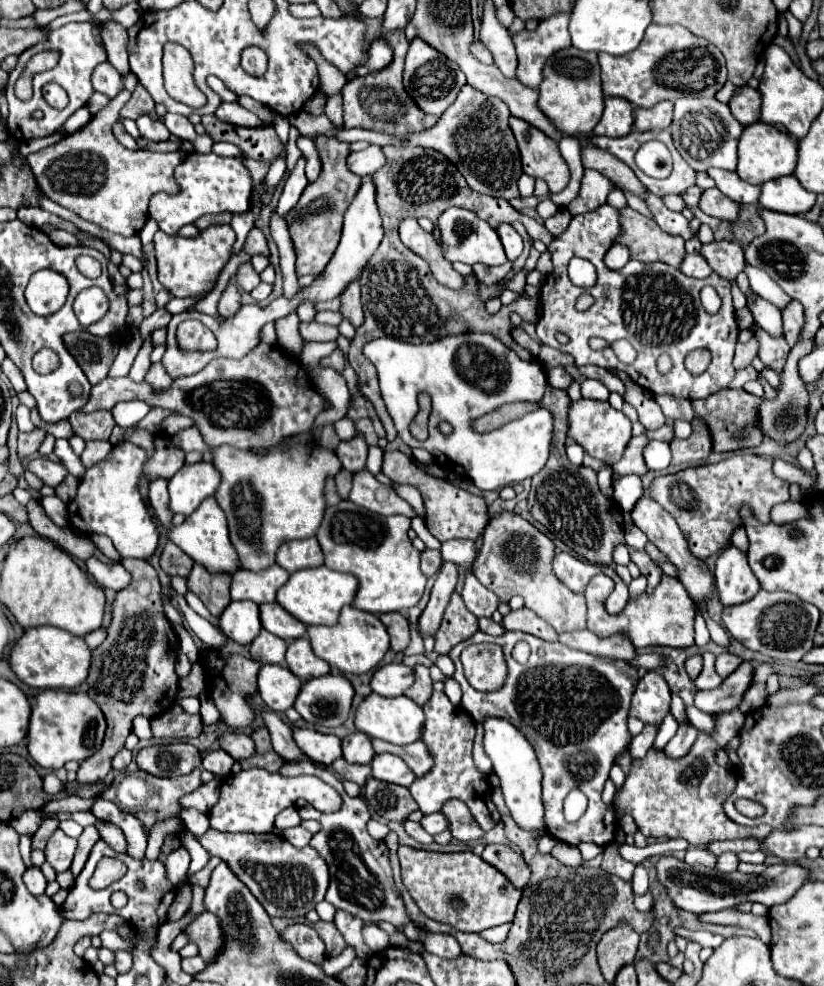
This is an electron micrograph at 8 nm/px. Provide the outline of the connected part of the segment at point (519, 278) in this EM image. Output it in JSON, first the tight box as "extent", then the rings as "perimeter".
{"extent":[506,269,529,295],"perimeter":[[[520,269],[518,273],[507,283],[506,288],[519,293],[520,295],[524,294],[524,286],[526,285],[526,276],[529,271],[525,269]]]}

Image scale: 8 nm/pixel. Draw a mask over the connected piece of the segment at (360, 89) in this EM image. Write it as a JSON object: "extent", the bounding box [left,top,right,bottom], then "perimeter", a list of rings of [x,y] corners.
{"extent":[343,31,439,139],"perimeter":[[[393,31],[389,35],[389,43],[393,43],[393,63],[385,67],[385,71],[373,71],[373,75],[355,77],[343,87],[343,111],[345,111],[345,127],[365,127],[371,131],[385,131],[387,135],[393,135],[397,139],[409,137],[413,133],[421,133],[429,127],[433,127],[439,117],[425,115],[417,103],[413,103],[411,95],[403,89],[401,75],[403,75],[403,61],[405,53],[409,49],[409,41],[403,31]]]}

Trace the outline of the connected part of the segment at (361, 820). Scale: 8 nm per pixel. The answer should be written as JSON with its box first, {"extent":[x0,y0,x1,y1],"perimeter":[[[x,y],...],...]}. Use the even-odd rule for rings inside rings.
{"extent":[299,789,461,959],"perimeter":[[[339,789],[343,797],[343,807],[337,813],[321,813],[315,811],[311,805],[299,809],[301,819],[315,819],[321,823],[321,831],[313,835],[311,847],[325,859],[331,873],[331,883],[327,889],[327,901],[333,903],[337,909],[343,909],[351,915],[361,917],[367,923],[379,923],[389,921],[395,927],[401,927],[405,937],[411,941],[421,941],[425,951],[443,957],[443,959],[455,959],[461,953],[461,947],[453,935],[447,933],[423,933],[421,927],[417,927],[405,909],[405,903],[393,883],[393,873],[389,865],[389,849],[385,841],[377,841],[367,833],[367,823],[371,819],[369,807],[363,799],[349,797],[343,789]]]}

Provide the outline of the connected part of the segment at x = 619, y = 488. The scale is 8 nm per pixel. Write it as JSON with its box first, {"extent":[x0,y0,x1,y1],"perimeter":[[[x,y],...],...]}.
{"extent":[613,475,643,513],"perimeter":[[[627,475],[627,477],[621,477],[617,481],[617,485],[613,487],[613,499],[621,505],[621,509],[625,513],[631,513],[633,507],[639,503],[639,499],[643,497],[643,483],[641,479],[637,479],[635,475]]]}

